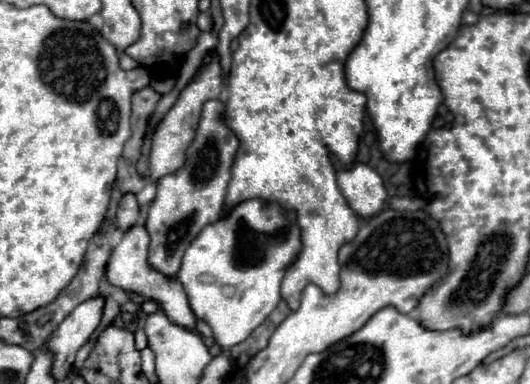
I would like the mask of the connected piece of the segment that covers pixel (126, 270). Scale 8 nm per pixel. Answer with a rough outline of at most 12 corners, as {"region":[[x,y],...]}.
{"region":[[134,225],[112,251],[108,283],[154,299],[194,331],[182,283],[148,263],[148,233]]}

